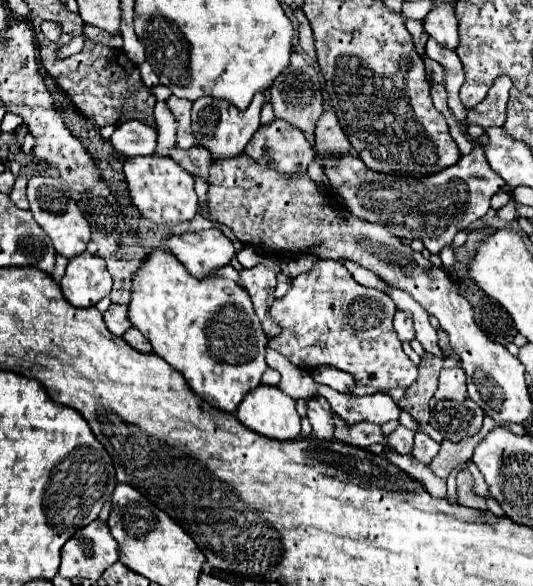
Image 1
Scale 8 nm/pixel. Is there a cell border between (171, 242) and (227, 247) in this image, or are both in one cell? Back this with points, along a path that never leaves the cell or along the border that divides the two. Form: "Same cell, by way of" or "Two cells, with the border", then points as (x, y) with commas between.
Same cell, by way of (209, 255)

